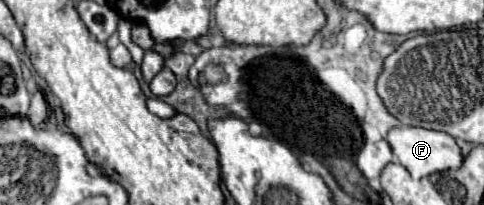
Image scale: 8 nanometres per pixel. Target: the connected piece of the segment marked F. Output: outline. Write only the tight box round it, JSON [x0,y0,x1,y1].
[387,126,463,180]

